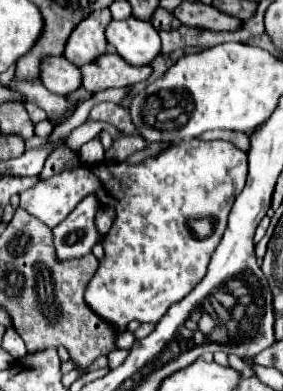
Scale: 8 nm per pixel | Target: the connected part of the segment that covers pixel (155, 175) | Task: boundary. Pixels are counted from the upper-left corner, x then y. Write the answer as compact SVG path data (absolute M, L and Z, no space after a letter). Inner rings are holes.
M188 139L172 143L156 157L144 159L138 165L128 165L126 161L102 161L100 165L78 165L74 169L66 169L20 193L20 207L42 223L46 223L48 227L54 227L56 223L64 221L88 195L96 195L102 207L114 207L116 219L108 237L102 243L104 257L100 259L96 275L86 287L84 301L98 317L102 317L104 321L114 325L118 333L122 333L130 321L158 323L160 317L164 317L164 313L170 309L170 305L182 301L194 289L196 281L204 279L204 273L208 271L208 261L216 245L220 243L220 237L224 235L232 201L244 189L246 171L246 153L234 147L230 141ZM190 219L208 219L212 223L212 235L198 239L188 225Z

